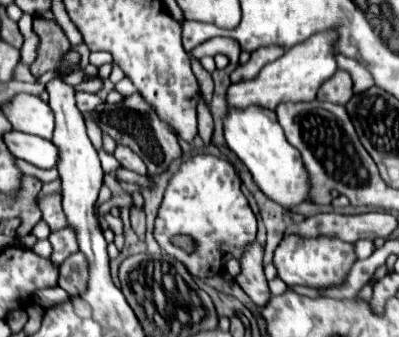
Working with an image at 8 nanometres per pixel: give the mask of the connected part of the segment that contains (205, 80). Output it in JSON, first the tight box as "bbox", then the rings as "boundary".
{"bbox":[192,59,214,107],"boundary":[[[192,59],[192,69],[194,69],[194,75],[200,83],[200,91],[202,91],[202,97],[204,97],[204,103],[206,107],[210,107],[210,101],[212,101],[212,91],[214,91],[214,81],[212,81],[212,75],[200,65],[200,61]]]}

